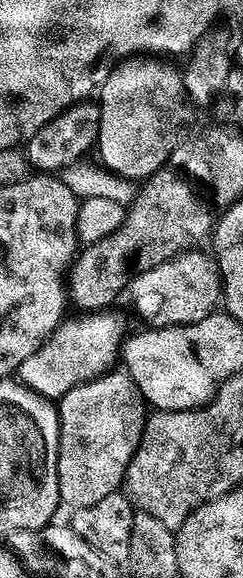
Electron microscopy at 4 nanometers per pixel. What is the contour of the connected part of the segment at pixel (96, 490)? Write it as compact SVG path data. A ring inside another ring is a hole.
M108 371L101 377L95 377L91 381L85 382L84 385L73 387L64 397L58 398L57 408L59 410L59 462L57 463L57 475L59 476L59 499L64 506L71 505L72 510L81 507L89 507L89 503L97 503L100 499L105 499L105 495L116 492L124 484L127 468L133 459L133 455L139 446L139 440L143 434L143 428L149 416L149 406L144 401L139 389L133 383L131 376L125 371Z

